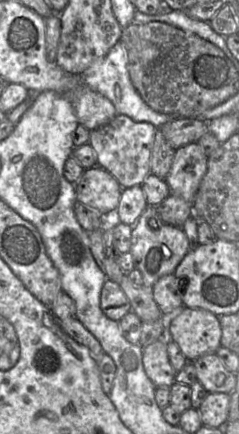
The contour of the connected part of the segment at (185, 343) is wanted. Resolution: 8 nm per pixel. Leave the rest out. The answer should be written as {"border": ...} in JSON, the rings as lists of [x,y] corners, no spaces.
{"border":[[[183,307],[168,323],[168,339],[175,342],[189,362],[216,353],[221,347],[219,316],[204,309]]]}

